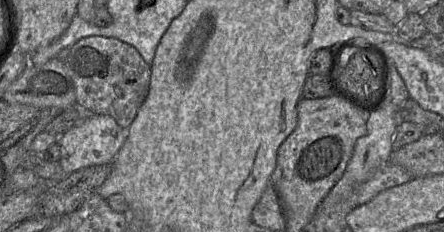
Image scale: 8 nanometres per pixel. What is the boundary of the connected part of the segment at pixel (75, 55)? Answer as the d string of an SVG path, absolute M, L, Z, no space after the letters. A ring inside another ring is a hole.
M89 36L80 39L71 47L63 49L57 58L63 61L71 71L78 105L90 113L112 117L125 130L130 127L147 97L151 79L151 65L144 61L133 46L116 38Z

